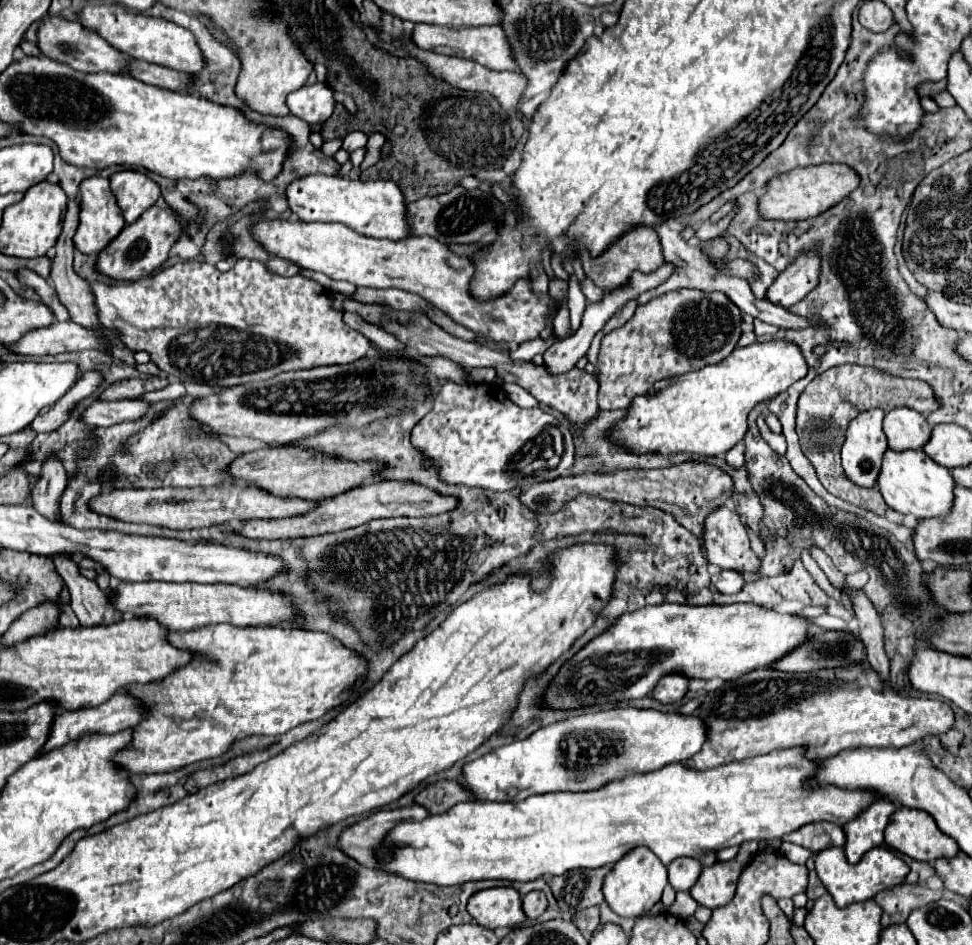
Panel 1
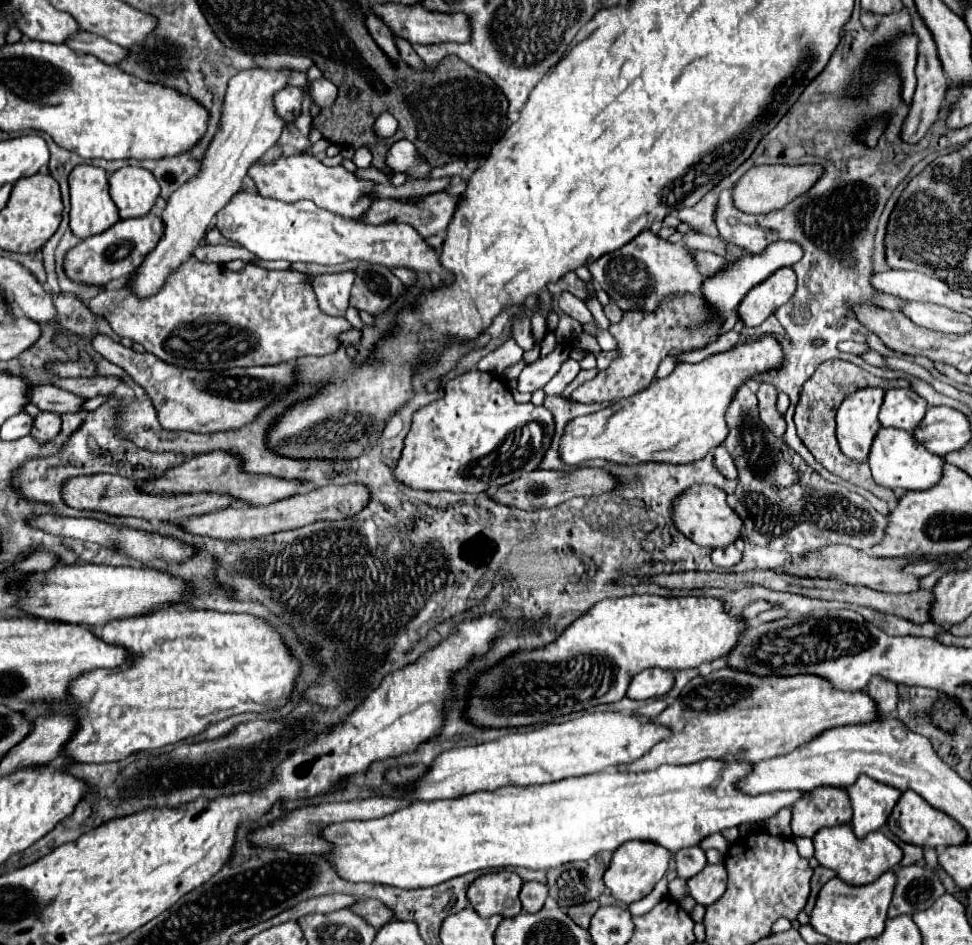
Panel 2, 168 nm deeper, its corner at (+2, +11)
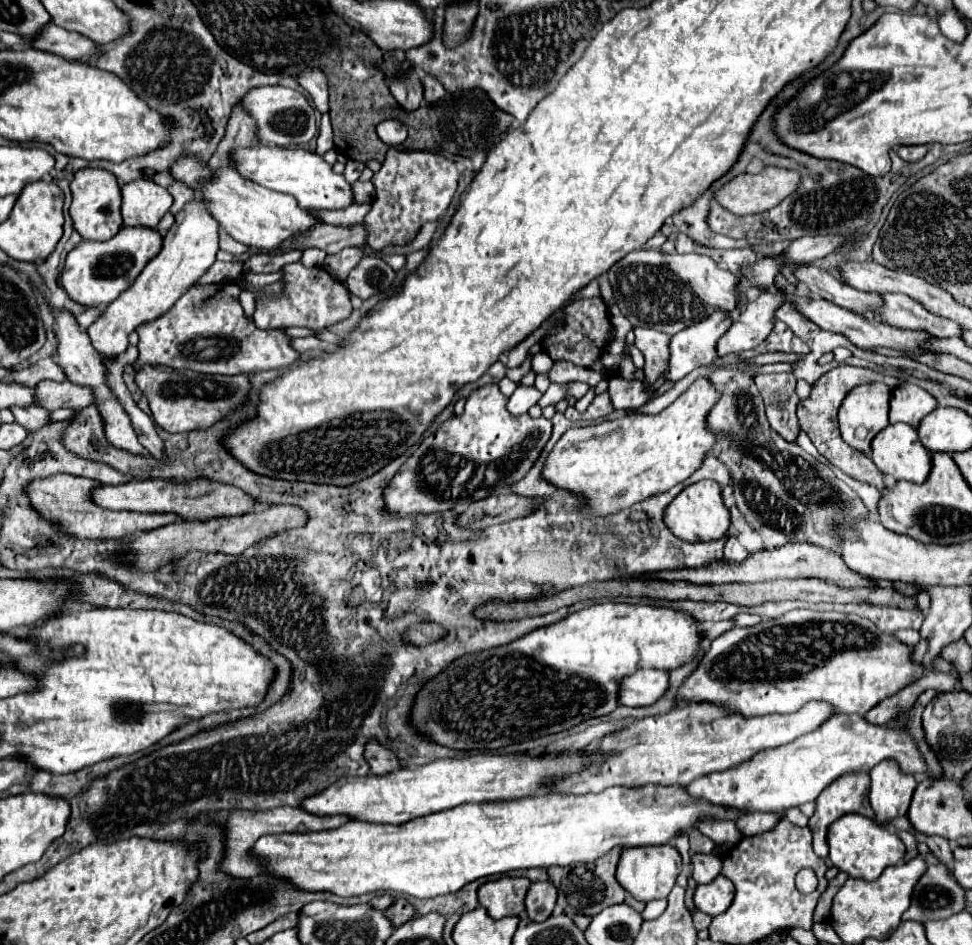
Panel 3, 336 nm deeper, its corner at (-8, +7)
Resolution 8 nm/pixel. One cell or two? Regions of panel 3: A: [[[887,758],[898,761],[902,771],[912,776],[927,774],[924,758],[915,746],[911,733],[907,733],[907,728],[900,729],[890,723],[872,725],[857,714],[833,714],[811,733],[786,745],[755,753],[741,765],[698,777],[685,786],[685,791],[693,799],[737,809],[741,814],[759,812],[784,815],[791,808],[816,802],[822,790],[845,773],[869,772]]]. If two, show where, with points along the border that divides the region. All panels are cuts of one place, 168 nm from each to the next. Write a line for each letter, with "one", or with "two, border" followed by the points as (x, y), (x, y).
A: one

